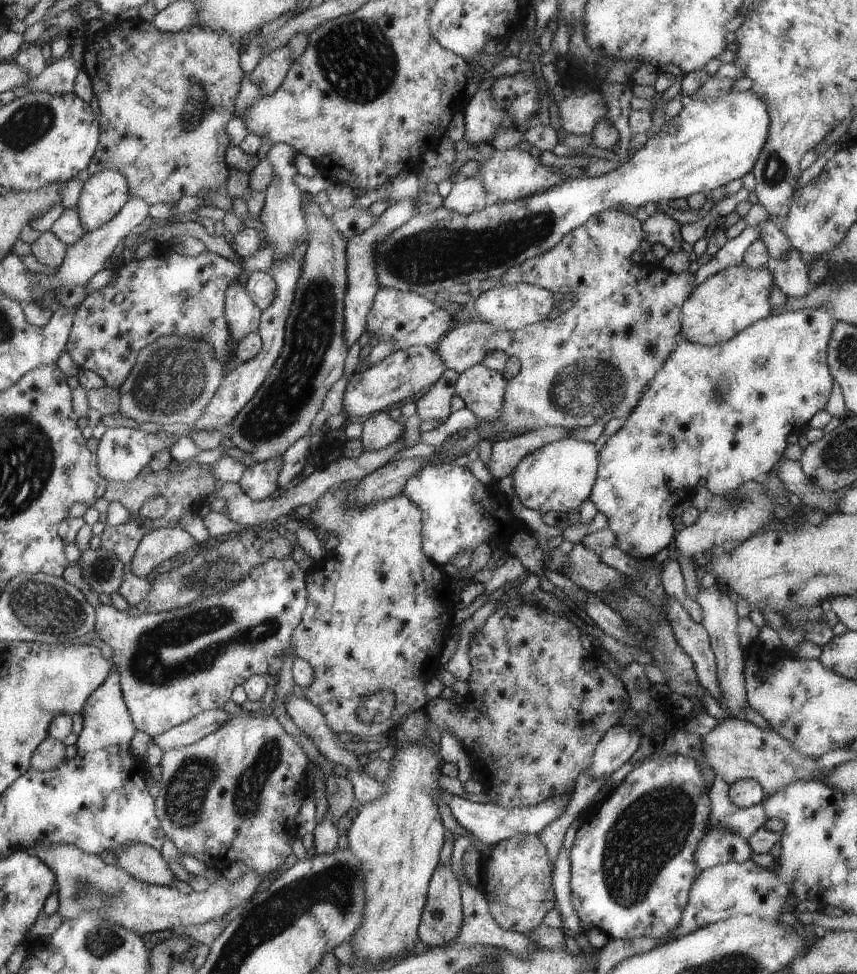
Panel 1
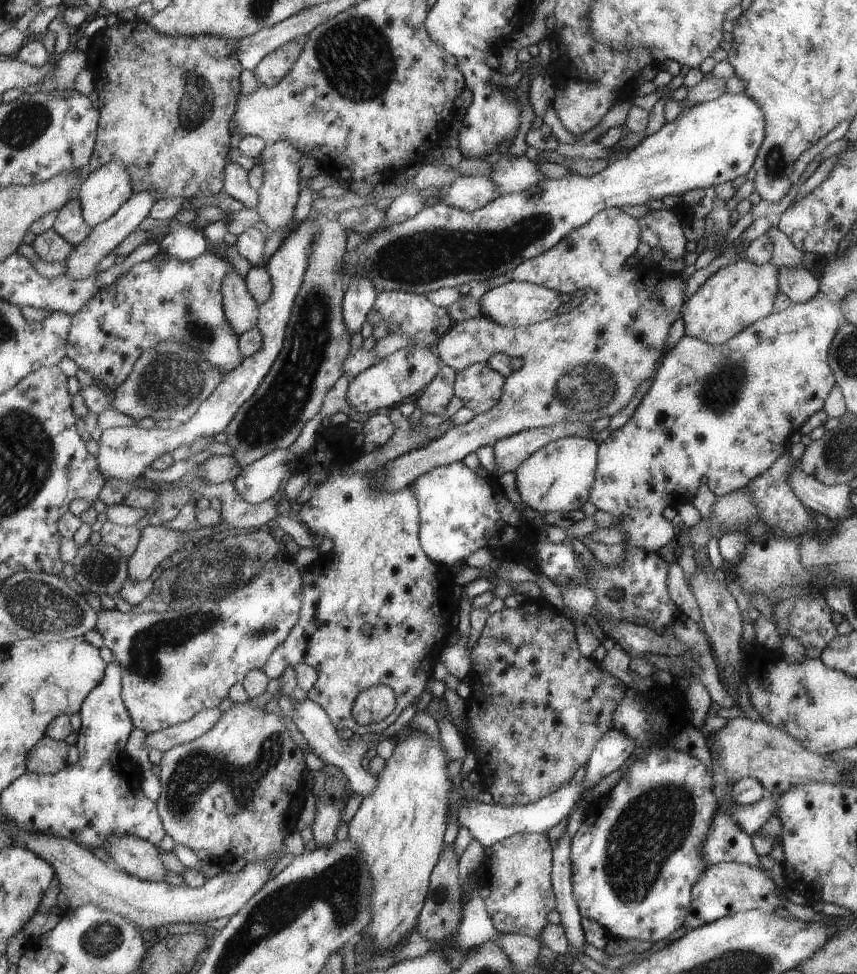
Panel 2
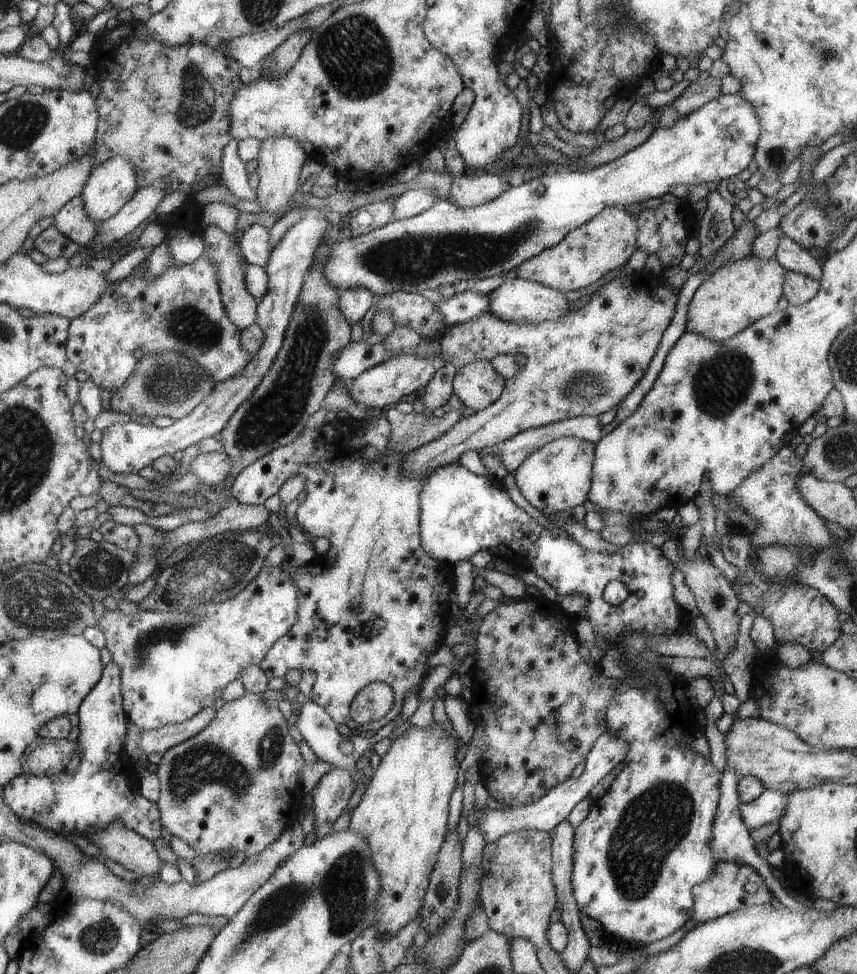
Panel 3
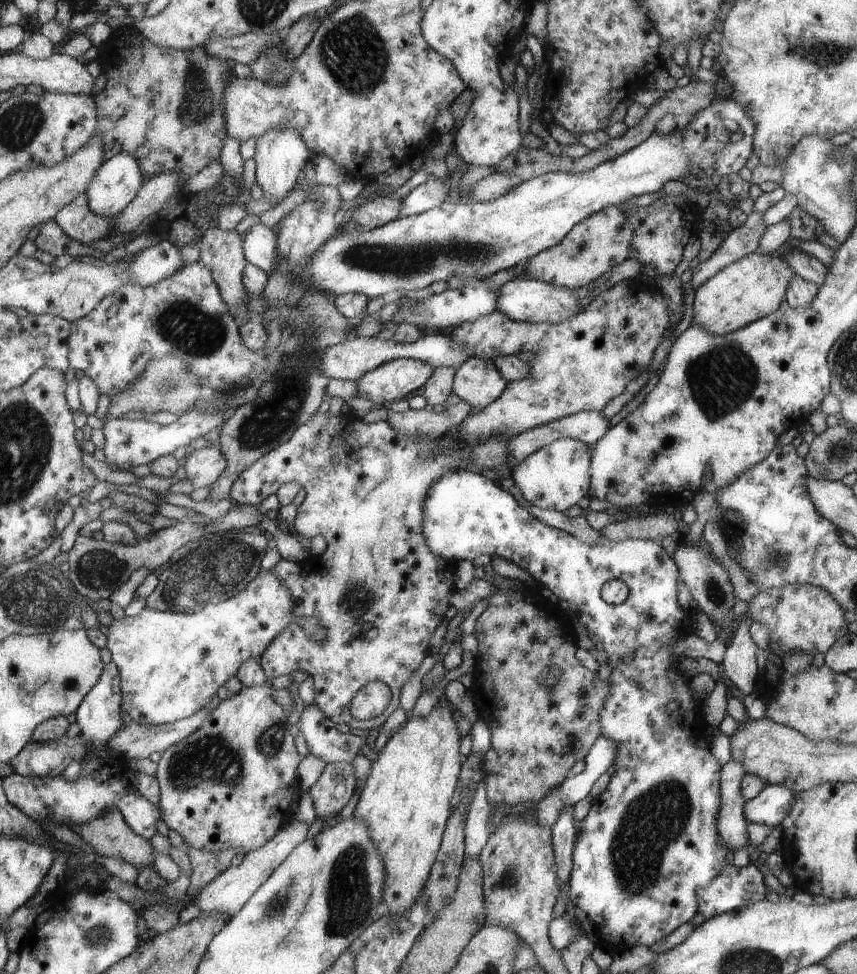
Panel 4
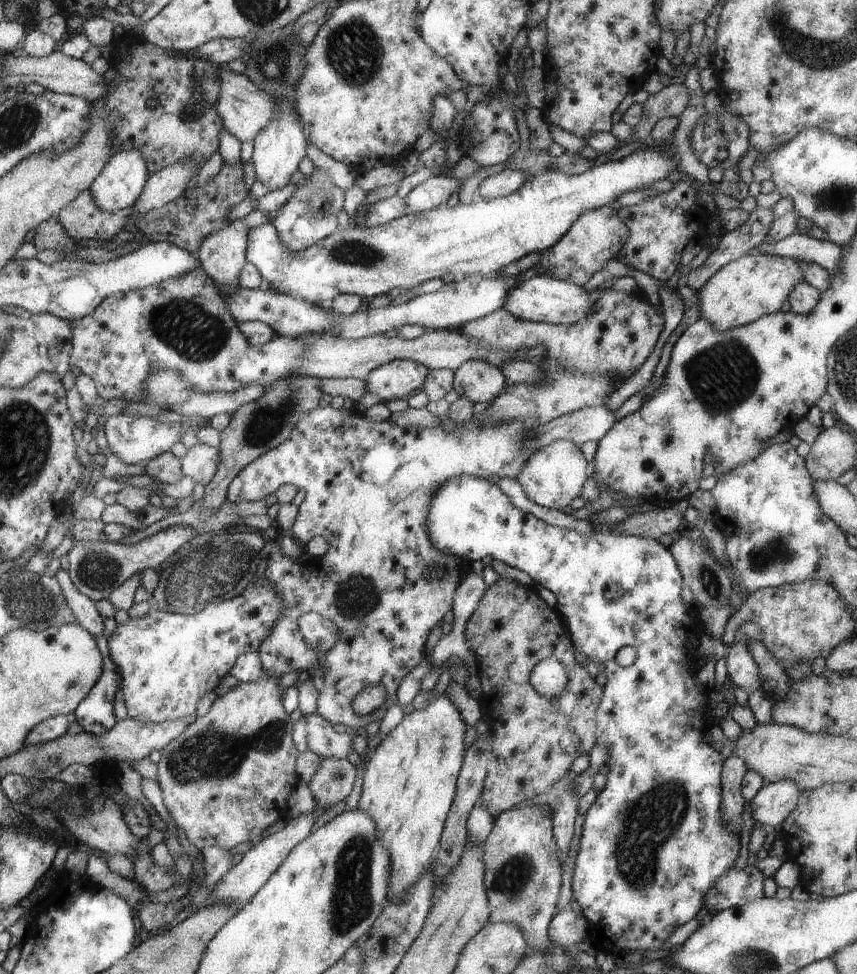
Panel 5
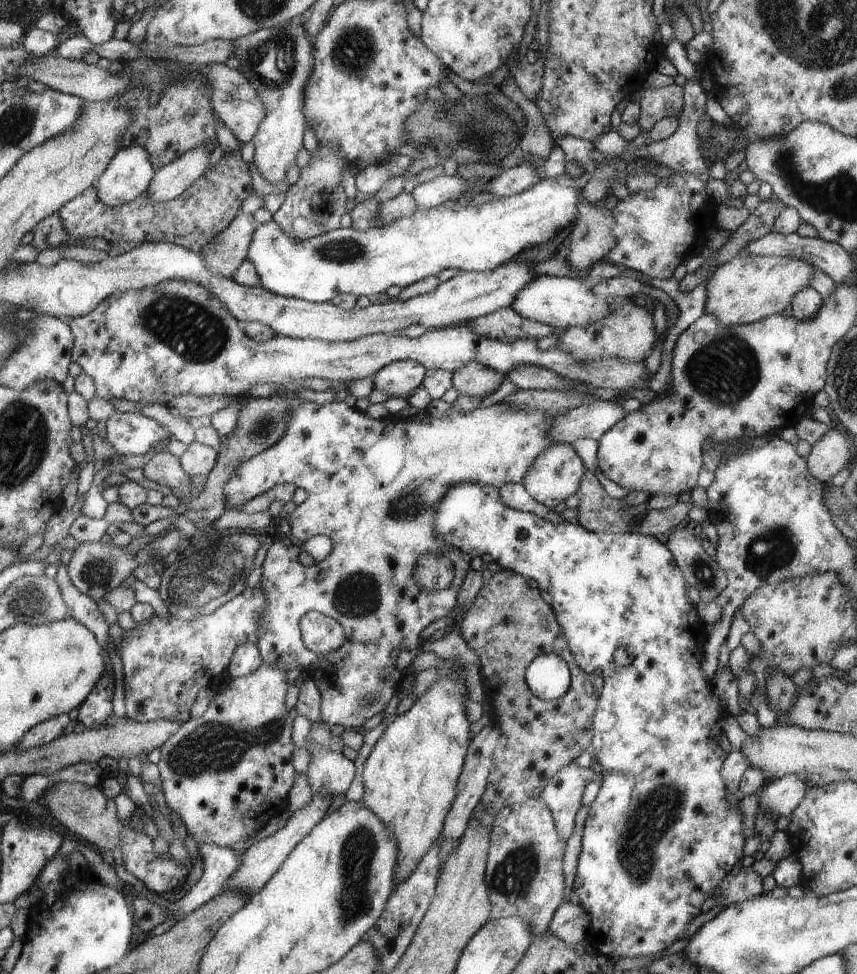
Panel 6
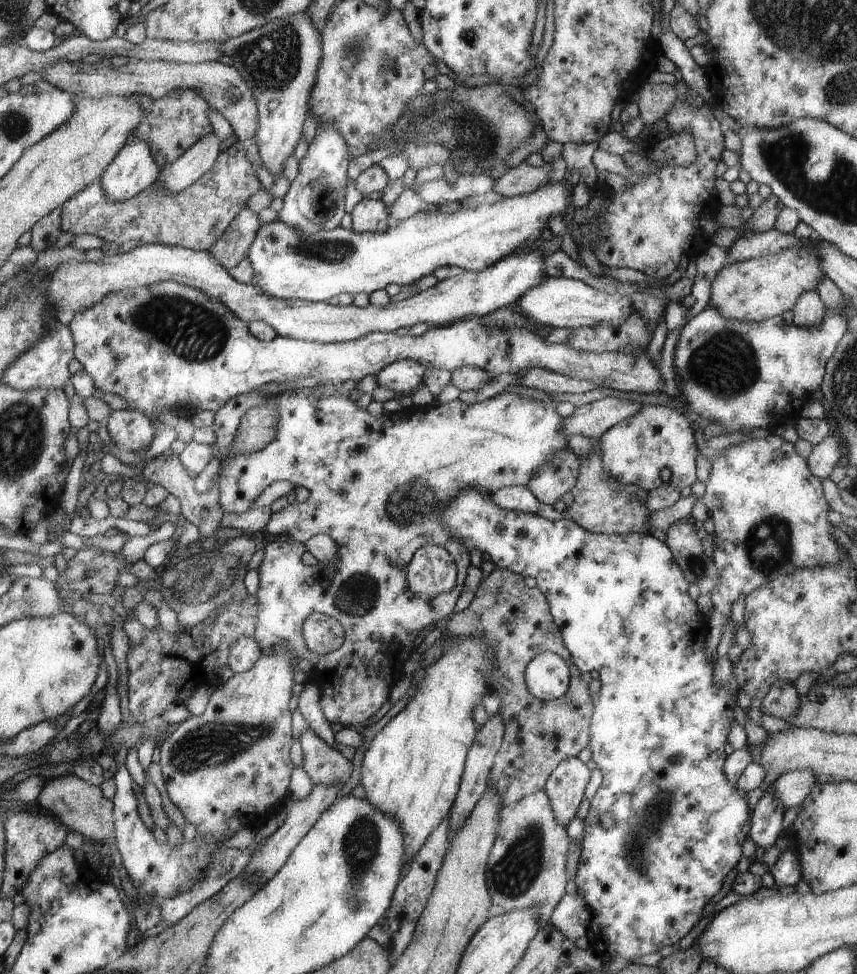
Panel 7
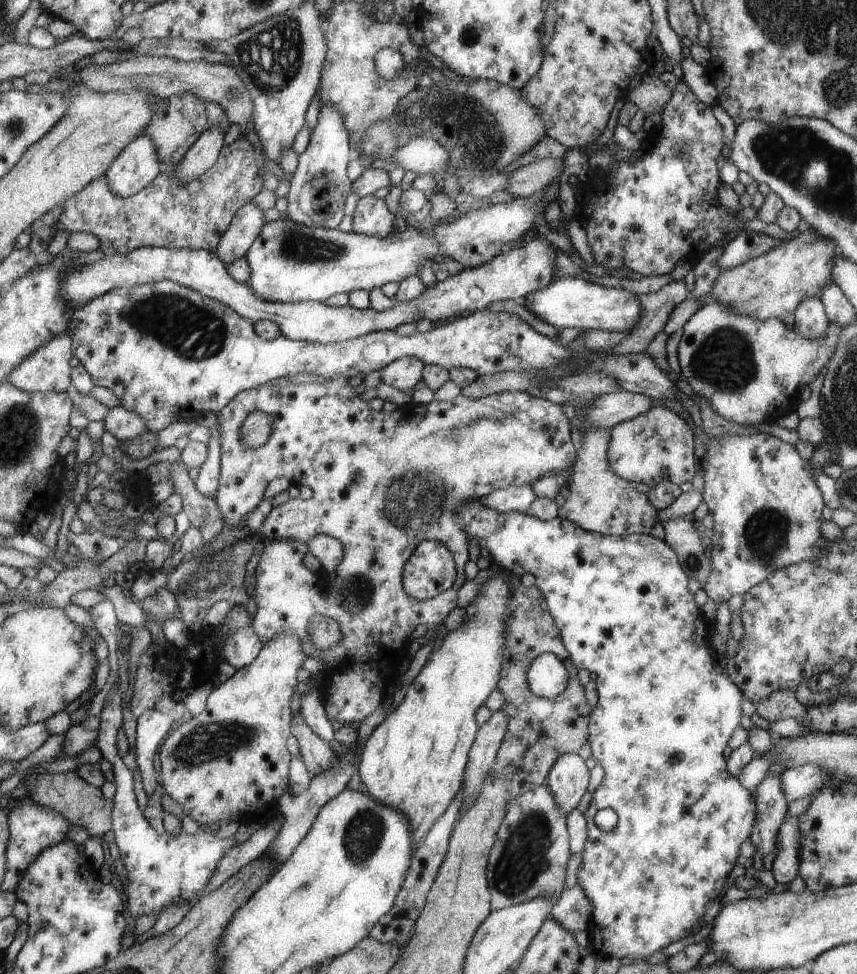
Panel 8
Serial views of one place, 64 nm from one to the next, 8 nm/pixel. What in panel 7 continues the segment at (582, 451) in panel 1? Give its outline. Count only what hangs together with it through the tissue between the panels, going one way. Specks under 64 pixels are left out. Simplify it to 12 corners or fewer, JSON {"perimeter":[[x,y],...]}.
{"perimeter":[[571,448],[537,468],[526,487],[554,505],[577,486],[581,462]]}

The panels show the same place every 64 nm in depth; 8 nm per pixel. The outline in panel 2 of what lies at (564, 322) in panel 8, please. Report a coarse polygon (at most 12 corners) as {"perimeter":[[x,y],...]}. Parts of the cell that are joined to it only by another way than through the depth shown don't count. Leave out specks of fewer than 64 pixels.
{"perimeter":[[525,281],[490,289],[481,313],[519,328],[557,315],[556,290]]}

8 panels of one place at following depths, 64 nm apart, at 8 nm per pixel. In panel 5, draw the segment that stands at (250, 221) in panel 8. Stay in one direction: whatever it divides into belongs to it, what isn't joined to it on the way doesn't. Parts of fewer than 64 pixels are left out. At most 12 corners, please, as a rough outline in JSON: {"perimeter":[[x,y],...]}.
{"perimeter":[[242,219],[211,232],[196,252],[223,295],[248,262]]}

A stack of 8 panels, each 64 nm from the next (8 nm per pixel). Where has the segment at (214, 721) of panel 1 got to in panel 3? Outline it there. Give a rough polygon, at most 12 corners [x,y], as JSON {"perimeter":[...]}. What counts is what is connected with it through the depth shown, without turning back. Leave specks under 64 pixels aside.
{"perimeter":[[205,708],[184,723],[143,730],[138,747],[147,756],[200,734],[215,719]]}

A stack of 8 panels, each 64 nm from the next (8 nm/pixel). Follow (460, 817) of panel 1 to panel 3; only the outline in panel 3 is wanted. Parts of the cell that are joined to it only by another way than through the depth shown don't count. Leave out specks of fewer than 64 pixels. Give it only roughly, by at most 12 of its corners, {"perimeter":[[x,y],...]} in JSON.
{"perimeter":[[606,731],[570,777],[521,807],[468,816],[485,841],[519,830],[552,832],[616,766],[629,744]]}

